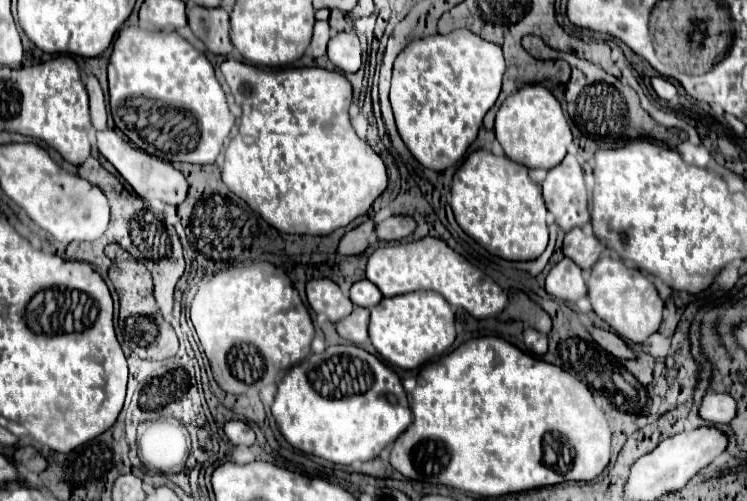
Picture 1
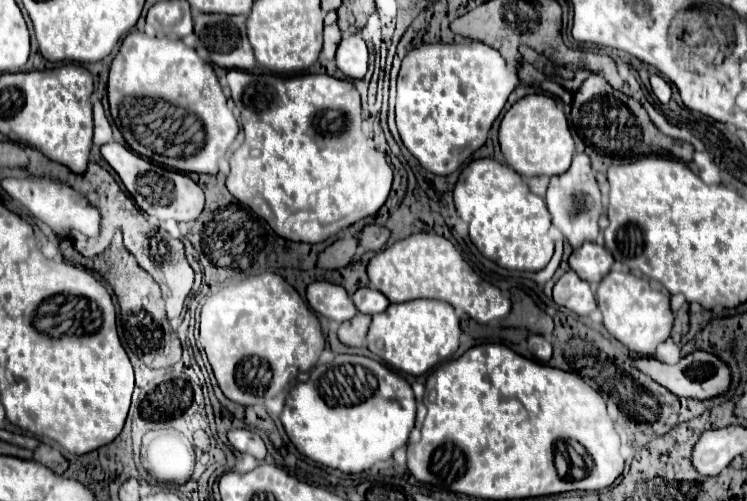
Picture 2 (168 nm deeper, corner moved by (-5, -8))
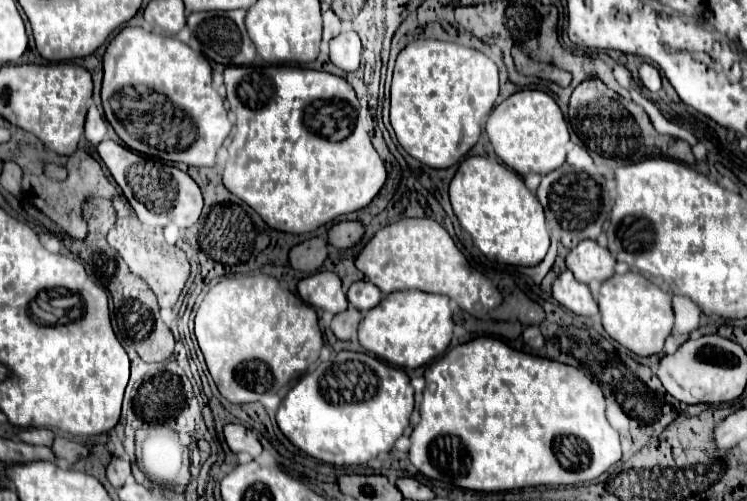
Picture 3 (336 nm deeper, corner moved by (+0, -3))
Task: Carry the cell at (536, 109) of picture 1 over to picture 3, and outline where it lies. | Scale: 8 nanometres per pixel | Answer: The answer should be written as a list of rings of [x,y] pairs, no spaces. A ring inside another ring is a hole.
[[[525,89],[505,99],[491,111],[485,123],[485,131],[497,157],[519,175],[527,175],[531,171],[545,175],[561,167],[561,163],[565,161],[569,129],[559,105],[543,91]]]

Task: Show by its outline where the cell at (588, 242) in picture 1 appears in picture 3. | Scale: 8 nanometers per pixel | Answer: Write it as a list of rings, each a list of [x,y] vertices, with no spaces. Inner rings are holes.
[[[581,241],[567,255],[567,269],[573,271],[575,279],[581,283],[607,281],[615,275],[615,259],[607,247],[601,247],[597,241]]]

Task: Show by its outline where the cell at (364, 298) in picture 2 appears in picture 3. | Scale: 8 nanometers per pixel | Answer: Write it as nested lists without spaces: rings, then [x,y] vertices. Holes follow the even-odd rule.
[[[357,281],[349,287],[347,299],[359,311],[369,311],[381,301],[381,291],[371,281]]]

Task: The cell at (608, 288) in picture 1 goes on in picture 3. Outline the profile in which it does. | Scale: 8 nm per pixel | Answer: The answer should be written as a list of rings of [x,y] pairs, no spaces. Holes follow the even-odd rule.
[[[641,273],[613,275],[601,285],[599,309],[605,331],[615,337],[623,347],[631,349],[641,357],[651,357],[663,351],[663,343],[673,329],[673,307],[671,293],[663,291]]]

